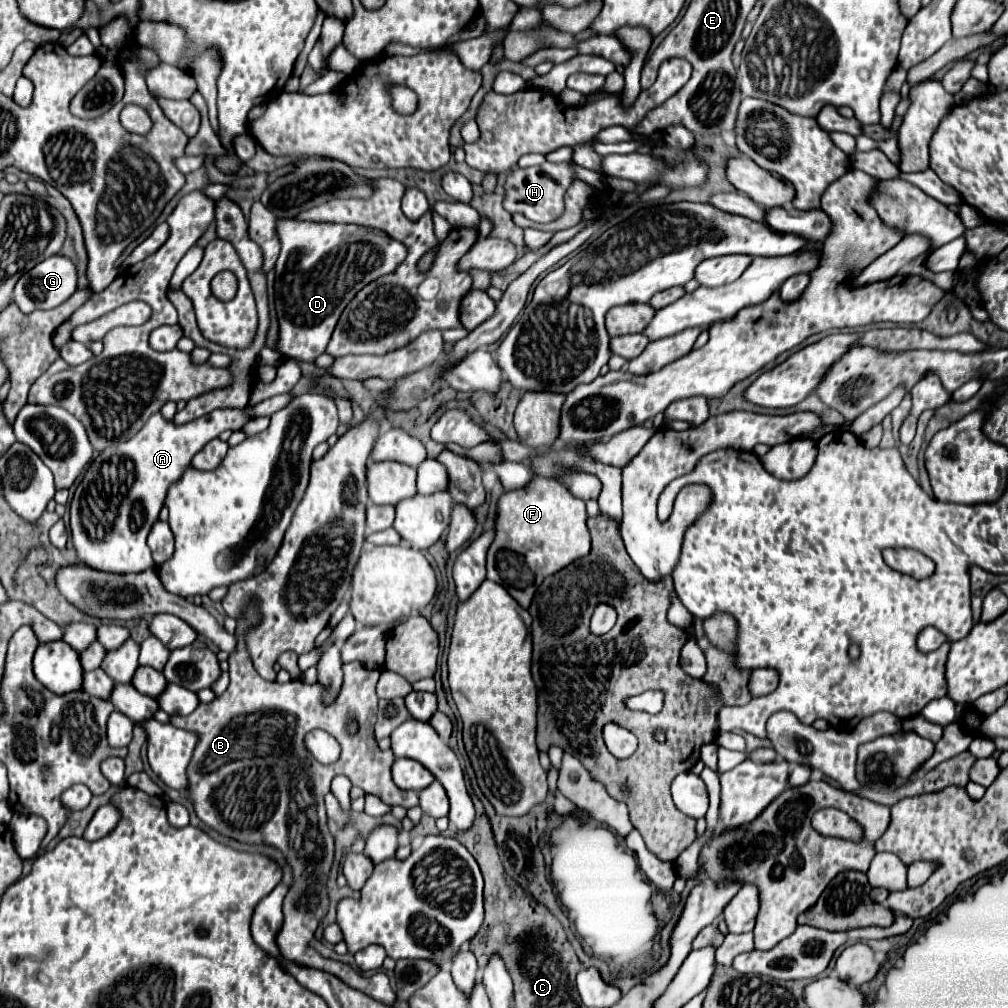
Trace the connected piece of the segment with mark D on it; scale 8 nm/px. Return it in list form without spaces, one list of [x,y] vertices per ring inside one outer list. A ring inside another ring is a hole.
[[[277,219],[281,255],[275,265],[275,309],[279,315],[279,353],[315,361],[325,353],[331,333],[347,303],[371,281],[393,273],[407,257],[407,247],[377,229],[353,223]]]

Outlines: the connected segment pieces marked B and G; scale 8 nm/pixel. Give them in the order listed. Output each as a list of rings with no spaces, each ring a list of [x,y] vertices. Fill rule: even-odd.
[[[243,617],[237,623],[237,651],[229,655],[231,683],[227,691],[211,703],[201,703],[189,717],[171,717],[175,727],[199,733],[197,749],[187,767],[189,799],[193,801],[195,811],[199,811],[199,819],[221,835],[247,843],[269,843],[285,853],[295,879],[283,901],[285,921],[277,935],[277,945],[283,957],[333,973],[347,985],[391,1007],[395,1003],[395,993],[383,971],[363,977],[351,965],[325,959],[309,945],[319,925],[313,913],[319,905],[319,895],[325,891],[323,879],[333,863],[333,835],[327,829],[323,803],[331,779],[335,775],[345,775],[353,785],[361,787],[365,793],[377,795],[387,805],[403,805],[409,809],[419,803],[417,791],[403,791],[393,783],[391,765],[395,763],[395,755],[391,749],[381,751],[373,735],[377,719],[375,685],[381,671],[367,669],[361,663],[345,663],[343,685],[335,699],[325,703],[325,687],[321,683],[309,685],[301,679],[291,679],[291,683],[287,681],[281,685],[263,679],[253,669],[243,645],[247,627],[249,619]],[[349,717],[359,721],[359,731],[355,735],[345,731],[345,721]],[[315,727],[329,731],[339,741],[341,757],[337,763],[321,765],[303,747],[305,733]]]
[[[51,255],[37,263],[31,271],[23,273],[15,285],[13,301],[21,311],[53,309],[67,301],[77,291],[77,269],[71,259]]]

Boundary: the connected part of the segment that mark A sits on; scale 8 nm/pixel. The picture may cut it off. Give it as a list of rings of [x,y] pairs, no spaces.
[[[249,407],[217,409],[185,425],[175,425],[175,421],[167,421],[161,413],[155,413],[137,435],[101,451],[91,461],[71,501],[71,537],[79,561],[117,573],[153,567],[147,535],[159,517],[169,485],[181,477],[193,455],[211,439],[227,429],[237,431],[251,419]]]

